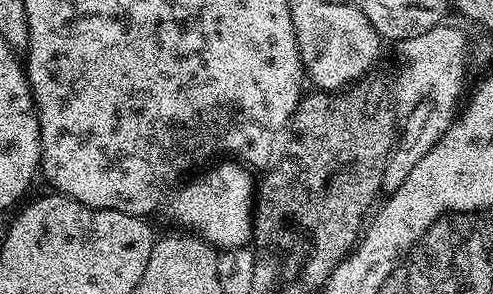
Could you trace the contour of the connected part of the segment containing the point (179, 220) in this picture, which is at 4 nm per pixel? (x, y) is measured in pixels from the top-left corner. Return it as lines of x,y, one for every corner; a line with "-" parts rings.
223,160
220,162
223,162
220,166
212,165
210,167
212,170
208,174
203,174
200,178
192,177
178,187
177,193
170,199
170,202
172,201
171,218
179,225
176,227
205,239
220,251
234,252
239,247
246,247
254,235
255,179
253,180
249,174
251,172
238,161

